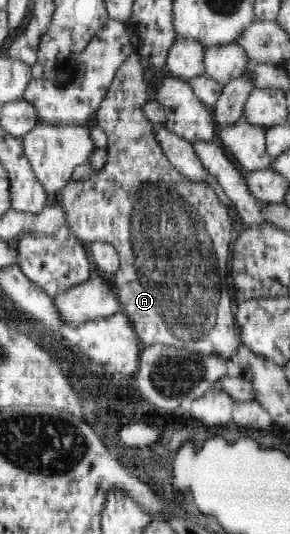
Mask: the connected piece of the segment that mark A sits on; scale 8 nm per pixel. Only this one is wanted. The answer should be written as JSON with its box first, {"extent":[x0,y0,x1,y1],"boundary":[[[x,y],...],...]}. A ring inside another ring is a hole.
{"extent":[59,50,240,366],"boundary":[[[135,50],[131,52],[131,56],[125,60],[125,62],[119,67],[119,70],[115,73],[115,76],[113,77],[113,82],[111,83],[111,86],[108,88],[108,91],[105,93],[105,96],[103,97],[103,100],[101,101],[101,106],[98,107],[98,109],[95,112],[94,117],[97,119],[97,125],[103,129],[103,132],[107,135],[107,146],[106,150],[108,153],[108,163],[105,164],[105,169],[101,173],[93,173],[91,174],[91,177],[87,179],[87,182],[75,182],[71,180],[59,193],[59,200],[61,201],[61,208],[64,210],[65,216],[66,216],[66,225],[67,228],[70,229],[70,232],[73,233],[80,241],[82,242],[88,242],[88,241],[103,241],[108,244],[111,244],[115,251],[119,254],[119,261],[120,265],[118,268],[118,271],[114,273],[112,282],[115,282],[115,293],[117,294],[117,299],[119,302],[120,310],[123,313],[126,313],[128,318],[130,319],[130,323],[132,324],[133,330],[135,331],[135,334],[137,335],[137,338],[140,340],[141,344],[143,346],[146,345],[152,345],[155,343],[161,343],[164,345],[173,345],[173,348],[177,349],[187,349],[191,352],[198,352],[199,354],[208,354],[209,356],[220,356],[221,358],[226,358],[226,360],[234,361],[235,366],[235,354],[237,354],[237,348],[239,348],[239,342],[240,342],[240,333],[238,332],[238,327],[236,326],[236,319],[234,318],[234,311],[236,304],[234,304],[233,300],[233,290],[231,289],[231,282],[230,282],[230,258],[231,258],[231,226],[233,224],[231,223],[231,217],[229,217],[229,208],[223,205],[221,203],[221,200],[217,197],[217,194],[215,193],[215,190],[213,188],[209,188],[205,183],[203,184],[197,184],[191,182],[187,177],[184,177],[181,175],[169,162],[168,158],[163,155],[163,151],[161,151],[161,148],[157,146],[157,141],[155,141],[155,135],[153,135],[153,123],[149,122],[149,119],[147,119],[147,115],[143,114],[143,106],[145,104],[149,104],[149,90],[147,90],[147,83],[145,83],[145,78],[143,75],[145,74],[145,70],[143,69],[143,66],[139,62],[140,57],[136,53]]]}

